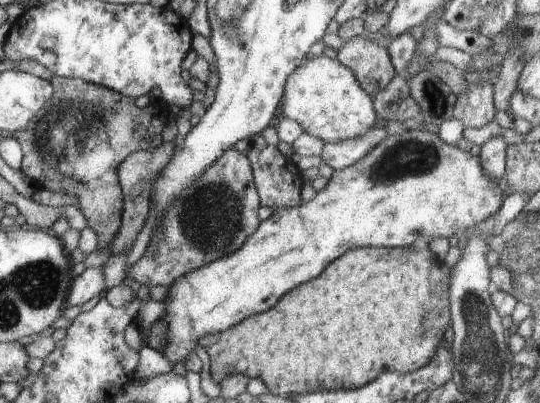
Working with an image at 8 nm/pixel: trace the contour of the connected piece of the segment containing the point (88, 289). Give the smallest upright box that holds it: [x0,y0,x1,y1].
[65,266,105,307]

